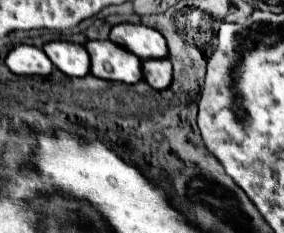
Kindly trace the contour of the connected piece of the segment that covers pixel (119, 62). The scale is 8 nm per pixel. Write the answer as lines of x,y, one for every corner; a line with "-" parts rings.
88,40
86,50
92,60
92,74
104,80
134,84
142,78
142,62
138,56
110,40

